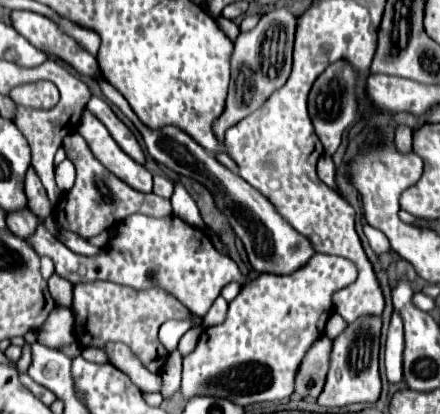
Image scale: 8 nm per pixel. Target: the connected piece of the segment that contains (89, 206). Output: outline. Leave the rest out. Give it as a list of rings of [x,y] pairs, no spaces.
[[[70,134],[64,138],[62,142],[68,160],[74,162],[76,166],[76,182],[74,188],[68,190],[60,202],[54,208],[54,216],[58,220],[58,224],[64,230],[76,232],[85,239],[90,236],[98,236],[104,230],[112,228],[114,224],[120,224],[124,218],[128,218],[130,214],[146,214],[150,218],[164,218],[172,214],[172,204],[168,198],[156,196],[156,194],[144,194],[138,192],[134,188],[130,188],[126,182],[122,182],[120,178],[116,178],[114,174],[110,174],[92,154],[92,150],[88,148],[86,140],[80,134]]]

